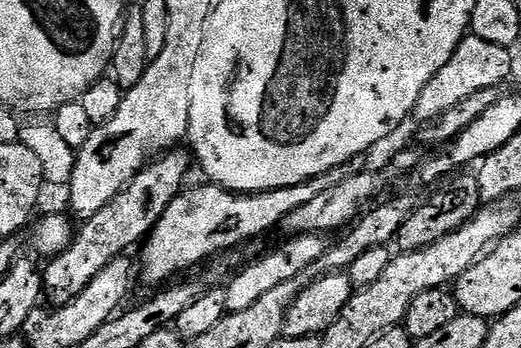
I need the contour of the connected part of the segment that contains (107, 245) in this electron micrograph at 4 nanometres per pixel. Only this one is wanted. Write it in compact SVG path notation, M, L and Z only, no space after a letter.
M176 148L159 155L140 170L132 183L118 192L118 196L114 196L114 200L110 200L102 212L83 219L81 226L84 227L75 231L72 243L51 259L47 263L48 267L43 267L43 297L49 307L65 306L70 304L70 300L82 296L90 280L94 280L94 276L98 276L98 272L102 272L110 260L121 257L131 246L139 247L147 239L158 220L162 220L162 212L166 212L166 208L170 208L172 201L185 189L184 181L190 167L190 158L182 151Z

